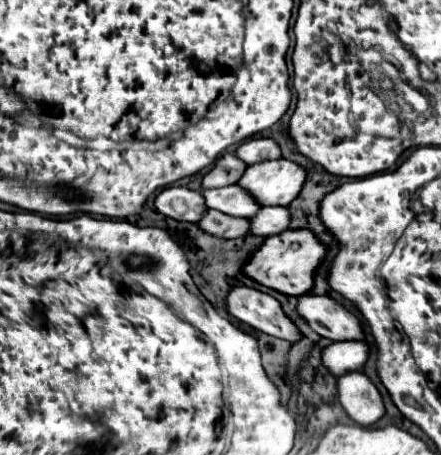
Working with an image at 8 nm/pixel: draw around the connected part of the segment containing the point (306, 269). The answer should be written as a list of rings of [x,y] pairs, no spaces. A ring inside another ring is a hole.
[[[287,229],[279,235],[267,237],[263,241],[263,245],[243,265],[243,275],[257,281],[259,285],[279,291],[283,295],[299,297],[313,287],[313,273],[315,273],[315,267],[321,263],[323,255],[325,255],[325,247],[315,239],[315,235],[311,231],[307,231],[307,229],[289,231]],[[293,243],[299,243],[299,247],[291,249]]]

